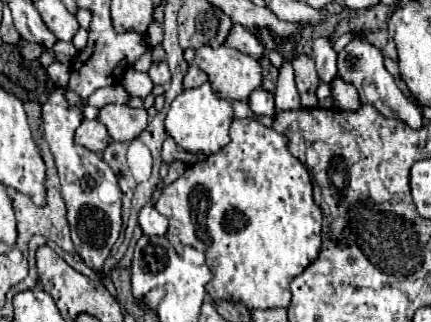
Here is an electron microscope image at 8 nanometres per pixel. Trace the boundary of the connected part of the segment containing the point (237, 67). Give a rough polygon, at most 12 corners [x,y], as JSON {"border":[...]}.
{"border":[[228,46],[198,48],[194,64],[224,100],[262,84],[258,60]]}

